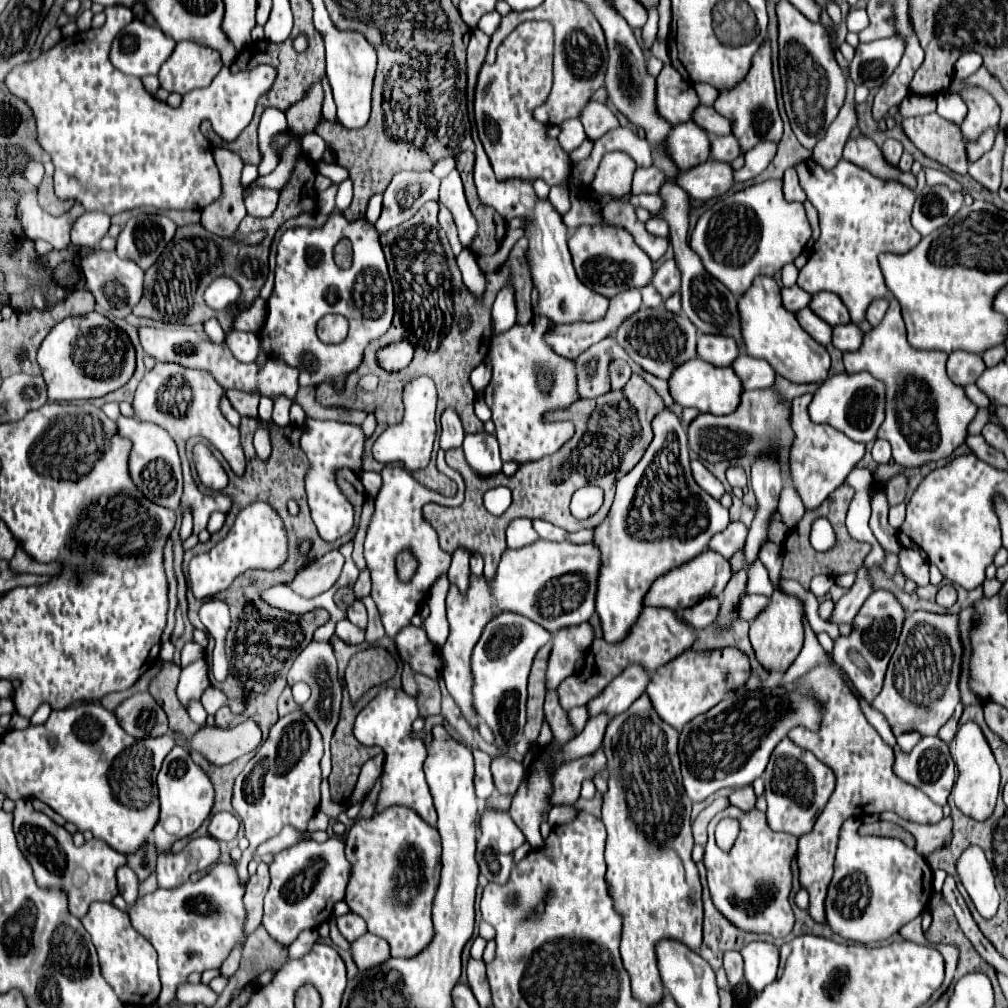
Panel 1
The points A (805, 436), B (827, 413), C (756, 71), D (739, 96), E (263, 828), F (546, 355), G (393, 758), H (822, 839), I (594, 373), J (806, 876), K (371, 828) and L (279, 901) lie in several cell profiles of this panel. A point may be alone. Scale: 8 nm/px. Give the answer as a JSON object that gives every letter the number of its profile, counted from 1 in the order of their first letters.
{"A":1,"B":2,"C":3,"D":3,"E":4,"F":5,"G":6,"H":7,"I":8,"J":7,"K":9,"L":10}

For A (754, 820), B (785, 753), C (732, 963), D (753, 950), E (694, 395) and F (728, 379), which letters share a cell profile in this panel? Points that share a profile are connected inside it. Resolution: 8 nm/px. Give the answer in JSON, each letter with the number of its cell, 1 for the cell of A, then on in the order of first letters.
{"A":1,"B":2,"C":3,"D":4,"E":5,"F":5}

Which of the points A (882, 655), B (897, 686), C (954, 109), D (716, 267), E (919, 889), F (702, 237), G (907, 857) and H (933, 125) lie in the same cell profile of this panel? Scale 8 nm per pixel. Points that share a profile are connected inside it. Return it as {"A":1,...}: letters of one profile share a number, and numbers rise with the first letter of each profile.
{"A":1,"B":2,"C":3,"D":4,"E":5,"F":4,"G":5,"H":6}

